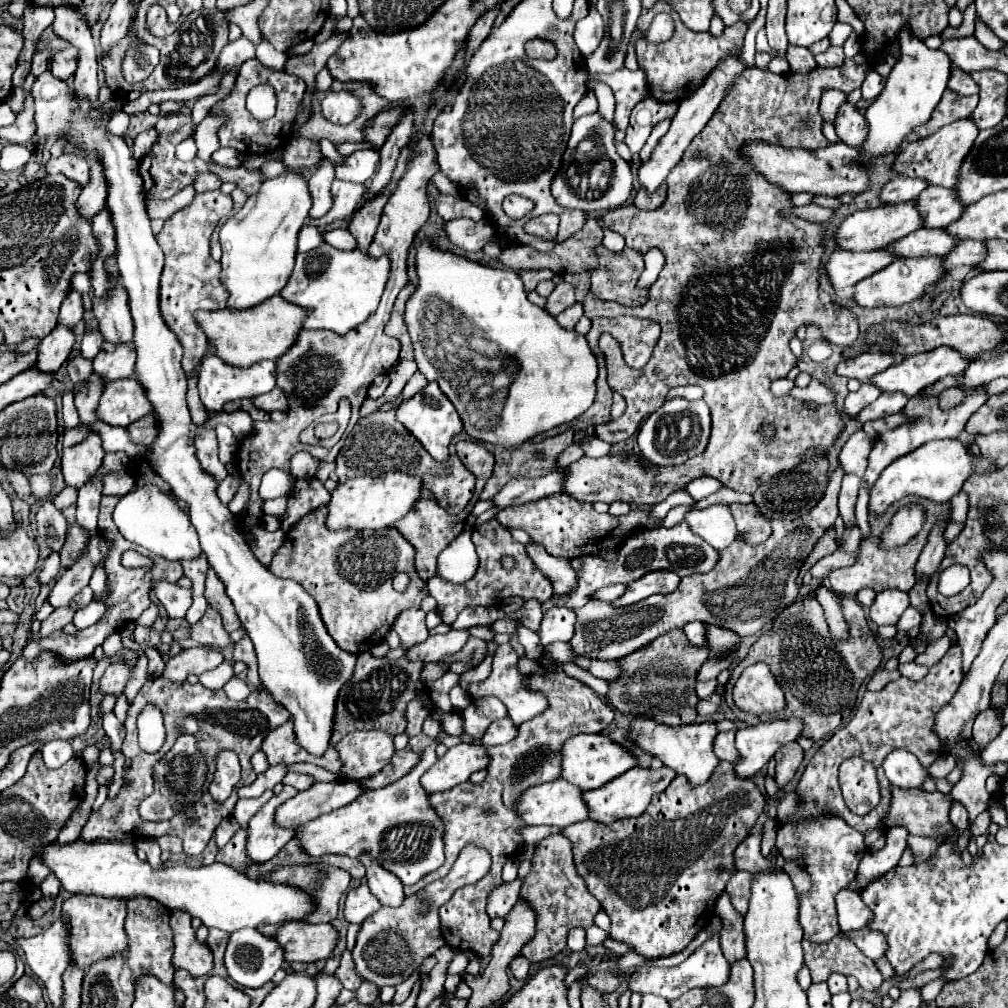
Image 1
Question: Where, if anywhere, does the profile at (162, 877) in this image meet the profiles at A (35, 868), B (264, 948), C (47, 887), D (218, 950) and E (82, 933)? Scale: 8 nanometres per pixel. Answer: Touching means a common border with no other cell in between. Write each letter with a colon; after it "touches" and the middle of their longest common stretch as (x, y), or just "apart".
A: touches (44, 861)
B: touches (244, 928)
C: touches (57, 878)
D: touches (220, 929)
E: touches (100, 895)

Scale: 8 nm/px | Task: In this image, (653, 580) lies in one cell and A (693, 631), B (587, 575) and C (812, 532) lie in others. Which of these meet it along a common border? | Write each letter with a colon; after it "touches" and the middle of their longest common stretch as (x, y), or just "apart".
A: apart
B: touches (656, 569)
C: touches (646, 597)

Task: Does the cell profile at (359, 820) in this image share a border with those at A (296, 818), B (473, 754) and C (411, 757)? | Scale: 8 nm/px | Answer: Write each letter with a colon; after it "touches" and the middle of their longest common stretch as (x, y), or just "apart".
A: touches (331, 810)
B: touches (423, 774)
C: touches (396, 779)

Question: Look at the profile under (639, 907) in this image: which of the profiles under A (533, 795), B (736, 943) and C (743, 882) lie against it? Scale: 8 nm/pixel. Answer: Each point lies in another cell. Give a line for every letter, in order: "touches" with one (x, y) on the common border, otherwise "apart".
A: touches (574, 823)
B: touches (718, 902)
C: touches (729, 880)

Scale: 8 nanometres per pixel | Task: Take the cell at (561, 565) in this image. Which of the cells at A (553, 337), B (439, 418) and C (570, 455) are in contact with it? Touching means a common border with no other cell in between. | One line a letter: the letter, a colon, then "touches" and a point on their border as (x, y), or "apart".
A: apart
B: apart
C: apart

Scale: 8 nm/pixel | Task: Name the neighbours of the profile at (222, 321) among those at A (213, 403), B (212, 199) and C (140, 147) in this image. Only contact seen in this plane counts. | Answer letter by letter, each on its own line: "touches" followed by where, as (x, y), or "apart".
A: touches (241, 366)
B: touches (198, 325)
C: apart

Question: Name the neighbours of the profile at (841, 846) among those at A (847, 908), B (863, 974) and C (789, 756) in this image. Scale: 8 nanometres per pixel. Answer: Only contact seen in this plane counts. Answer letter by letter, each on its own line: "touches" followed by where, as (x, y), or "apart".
A: touches (836, 910)
B: touches (821, 942)
C: apart

